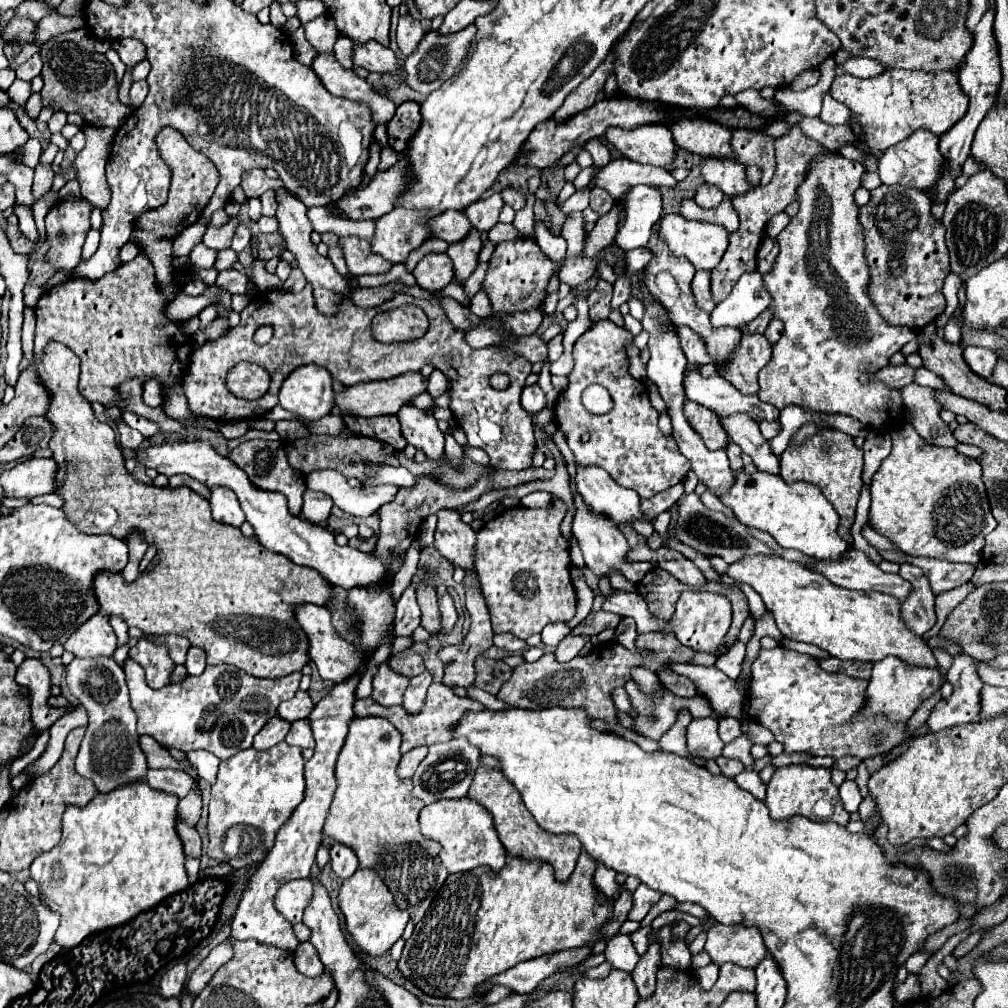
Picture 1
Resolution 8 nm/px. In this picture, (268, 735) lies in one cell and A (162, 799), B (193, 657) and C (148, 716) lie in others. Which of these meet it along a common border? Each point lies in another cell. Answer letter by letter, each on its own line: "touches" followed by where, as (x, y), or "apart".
A: apart
B: apart
C: touches (262, 728)

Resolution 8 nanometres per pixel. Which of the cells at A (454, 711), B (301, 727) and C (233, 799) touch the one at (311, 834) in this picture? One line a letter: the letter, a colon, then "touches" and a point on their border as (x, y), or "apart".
A: touches (353, 707)
B: touches (311, 732)
C: touches (291, 813)

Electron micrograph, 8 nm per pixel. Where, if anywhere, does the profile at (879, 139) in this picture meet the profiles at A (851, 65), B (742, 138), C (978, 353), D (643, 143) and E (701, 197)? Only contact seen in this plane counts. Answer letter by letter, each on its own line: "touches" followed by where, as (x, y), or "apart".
A: touches (858, 76)
B: apart
C: apart
D: apart
E: apart

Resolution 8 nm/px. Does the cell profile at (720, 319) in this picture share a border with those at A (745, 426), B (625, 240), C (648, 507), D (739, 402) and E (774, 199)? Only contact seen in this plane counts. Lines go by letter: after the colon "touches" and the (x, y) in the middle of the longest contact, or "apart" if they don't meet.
A: apart
B: apart
C: apart
D: apart
E: touches (735, 284)

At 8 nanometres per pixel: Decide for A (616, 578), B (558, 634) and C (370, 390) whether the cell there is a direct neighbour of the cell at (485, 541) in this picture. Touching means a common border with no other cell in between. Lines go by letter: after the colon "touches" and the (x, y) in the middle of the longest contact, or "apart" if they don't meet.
A: apart
B: touches (551, 623)
C: apart

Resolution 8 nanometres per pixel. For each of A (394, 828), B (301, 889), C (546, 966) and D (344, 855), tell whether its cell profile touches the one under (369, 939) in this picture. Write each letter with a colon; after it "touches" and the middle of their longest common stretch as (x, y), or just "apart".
A: touches (388, 889)
B: apart
C: apart
D: touches (351, 875)

